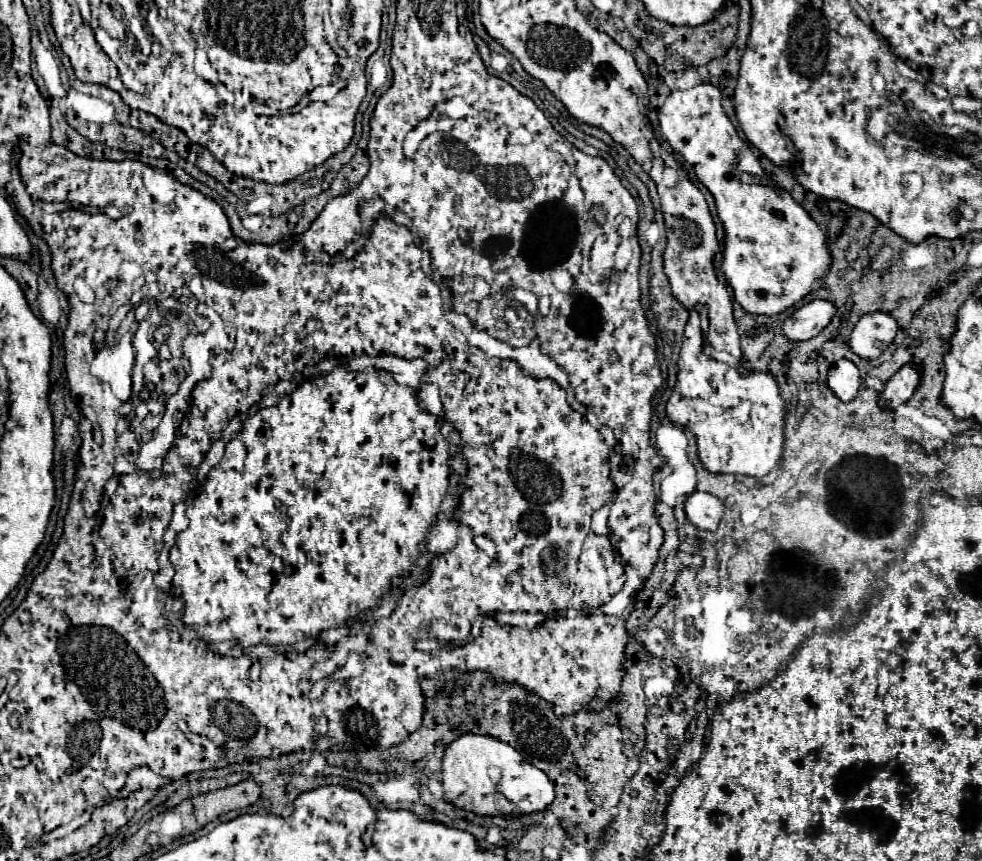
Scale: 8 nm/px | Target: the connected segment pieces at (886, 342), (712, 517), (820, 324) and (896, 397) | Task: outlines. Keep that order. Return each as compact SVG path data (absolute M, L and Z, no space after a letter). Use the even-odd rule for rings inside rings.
M870 312L864 314L852 330L850 348L860 358L878 358L896 338L898 322L886 312Z
M708 492L690 494L684 506L688 520L700 530L716 530L724 514L724 504Z
M812 300L798 308L786 322L784 322L784 336L788 340L810 340L820 334L836 314L836 306L830 300Z
M906 364L888 380L884 388L884 396L880 398L878 404L882 408L894 410L900 404L908 402L908 398L912 398L918 384L920 384L920 370L916 370L916 366L912 364Z

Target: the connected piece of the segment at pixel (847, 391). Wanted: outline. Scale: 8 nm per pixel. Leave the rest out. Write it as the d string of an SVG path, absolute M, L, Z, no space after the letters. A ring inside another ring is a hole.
M838 360L828 372L828 386L842 402L854 400L860 388L858 368L850 360Z

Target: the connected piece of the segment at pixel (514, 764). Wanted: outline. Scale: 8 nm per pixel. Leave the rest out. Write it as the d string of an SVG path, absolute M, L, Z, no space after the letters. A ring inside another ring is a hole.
M464 734L454 740L442 760L442 788L444 800L460 810L478 816L524 816L546 810L554 800L554 786L548 776L526 764L526 760L508 744L492 736ZM504 800L510 802L506 810Z

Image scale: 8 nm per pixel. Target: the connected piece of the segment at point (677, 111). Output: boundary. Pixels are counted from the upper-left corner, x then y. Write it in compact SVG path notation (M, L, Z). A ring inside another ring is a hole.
M704 82L690 90L674 90L666 98L658 120L660 120L662 138L676 152L680 152L688 164L694 166L698 180L712 192L716 200L718 218L726 232L722 274L732 286L736 302L750 314L770 316L784 312L786 308L800 302L808 292L812 292L814 284L828 272L832 264L832 256L828 250L828 236L792 196L780 196L778 188L774 186L740 182L738 158L742 158L742 154L746 154L744 158L754 158L754 154L750 146L738 136L734 124L726 116L720 104L720 88L710 82Z

